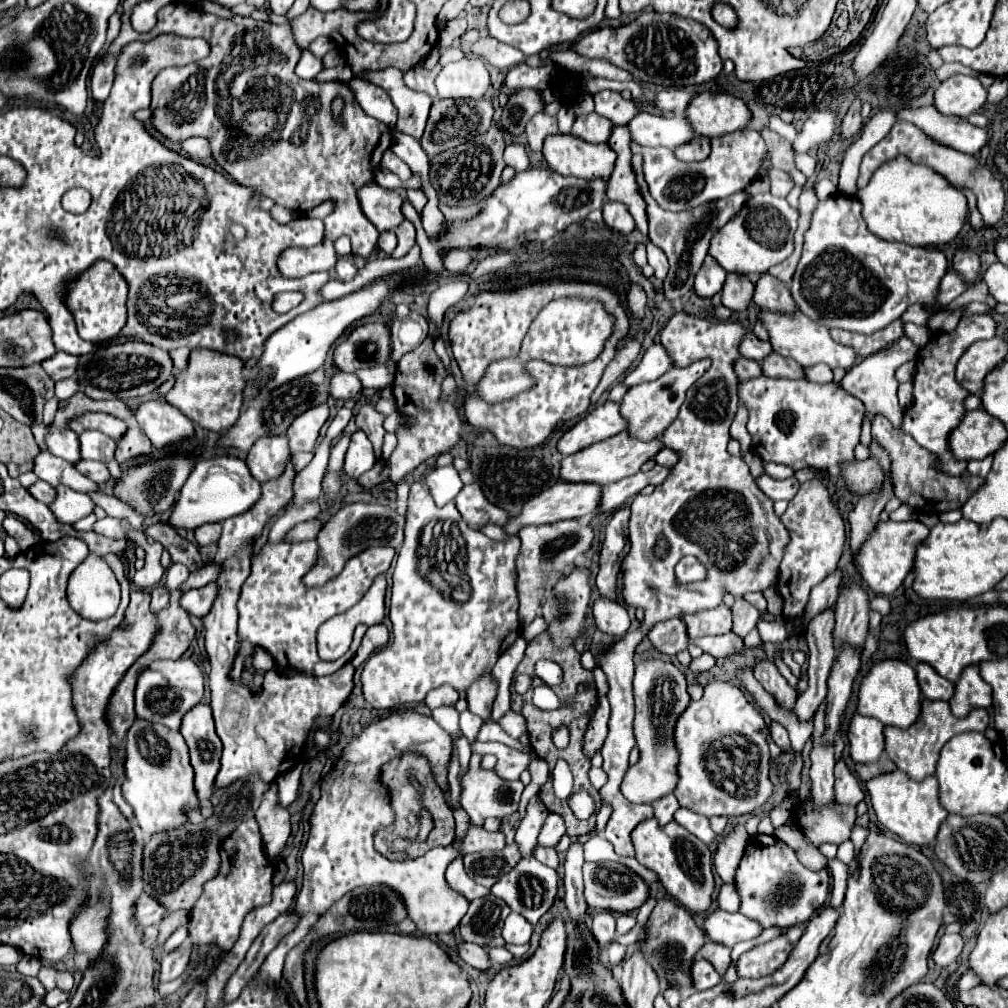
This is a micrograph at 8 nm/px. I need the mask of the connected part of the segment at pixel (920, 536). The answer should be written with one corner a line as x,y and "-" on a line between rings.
909,519
903,523
879,521
877,529
871,533
871,539
863,543
863,547
859,549
859,555
855,557
855,563
861,567
863,583
879,595
895,593
903,585
909,571
913,569
917,547
927,539
927,535
929,535
929,527
923,525
919,519

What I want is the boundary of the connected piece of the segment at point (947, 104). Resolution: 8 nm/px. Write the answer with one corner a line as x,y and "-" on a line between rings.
953,75
941,81
933,93
933,105
939,113
967,117
985,105
987,89
975,77

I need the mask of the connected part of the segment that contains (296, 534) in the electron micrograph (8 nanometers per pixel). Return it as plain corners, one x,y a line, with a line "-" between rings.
319,515
315,517
313,521
307,521
307,523
301,523
297,525
287,537
291,537
291,541
301,541
301,539
311,539
311,537
317,537
317,533
321,531
325,519

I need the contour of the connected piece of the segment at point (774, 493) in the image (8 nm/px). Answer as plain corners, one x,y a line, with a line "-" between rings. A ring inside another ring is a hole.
761,475
757,479
757,485
773,501
779,501
779,499
789,501
795,497
795,493
799,489
799,481
795,477
789,477
785,481
777,481
777,479
771,479
769,475

